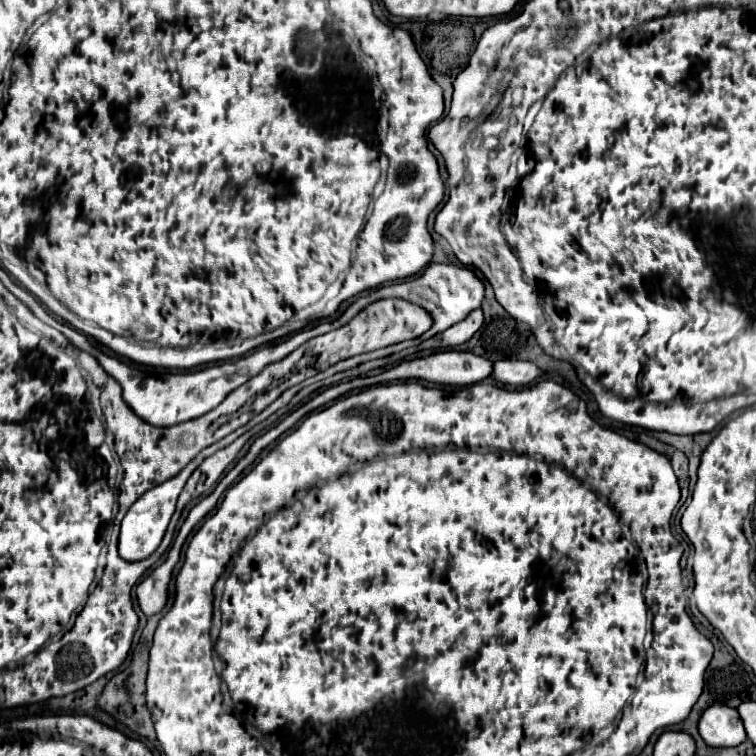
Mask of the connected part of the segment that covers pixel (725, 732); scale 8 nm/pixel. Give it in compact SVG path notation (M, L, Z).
M725 704L709 706L699 720L699 734L709 746L731 748L745 742L745 728L735 708Z

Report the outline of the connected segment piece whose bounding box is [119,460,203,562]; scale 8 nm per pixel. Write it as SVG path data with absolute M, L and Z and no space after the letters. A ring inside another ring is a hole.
M203 460L199 462L189 462L177 476L173 476L171 480L163 482L161 486L155 486L151 488L149 492L145 492L131 508L129 512L125 514L123 522L121 522L121 534L119 534L119 556L125 558L127 562L141 562L145 558L149 558L157 546L161 544L161 538L167 530L167 524L175 512L175 504L177 504L177 496L181 494L187 478L191 476L191 472L201 464Z

